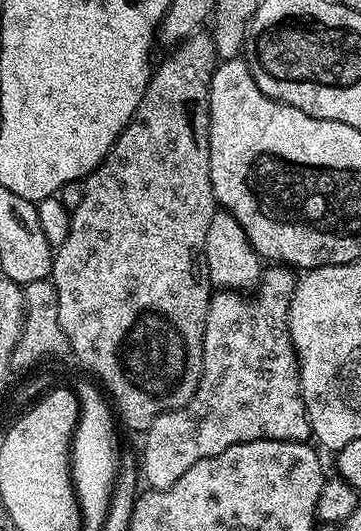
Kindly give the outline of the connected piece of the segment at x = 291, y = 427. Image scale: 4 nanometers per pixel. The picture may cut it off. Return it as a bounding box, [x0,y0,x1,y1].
[139,267,310,489]

